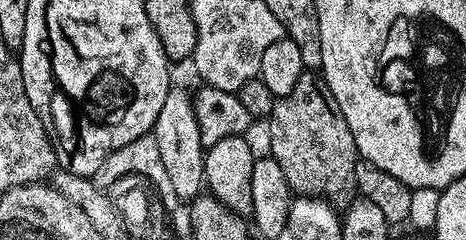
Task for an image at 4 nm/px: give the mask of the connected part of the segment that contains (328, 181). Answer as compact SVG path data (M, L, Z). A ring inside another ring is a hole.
M303 72L296 88L277 99L269 116L269 157L280 164L284 180L298 196L317 196L338 208L345 208L356 197L356 164L360 161L352 128L336 104L336 96L317 73Z

